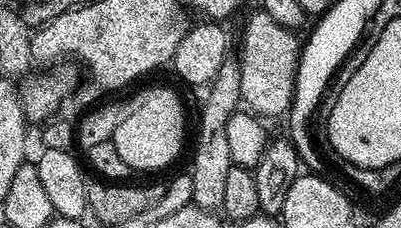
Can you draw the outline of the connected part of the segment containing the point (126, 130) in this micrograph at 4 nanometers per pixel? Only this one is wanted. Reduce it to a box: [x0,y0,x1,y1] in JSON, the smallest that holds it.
[111,85,187,173]

